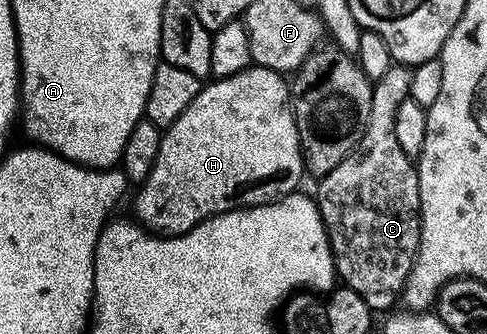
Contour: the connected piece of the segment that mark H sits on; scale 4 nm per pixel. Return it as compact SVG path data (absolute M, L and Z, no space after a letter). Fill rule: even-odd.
M250 64L246 70L241 70L238 74L232 74L226 78L219 78L202 85L199 96L187 104L187 112L175 120L161 136L159 152L151 172L140 183L137 194L137 215L136 221L144 226L146 230L158 236L172 236L174 234L186 234L191 228L195 228L203 220L214 218L216 214L226 214L229 210L244 210L250 206L262 206L264 202L276 202L285 194L294 193L301 182L301 174L306 173L305 160L301 152L301 141L297 135L297 125L293 119L293 107L291 105L291 86L282 75L276 70L268 70L256 64Z

